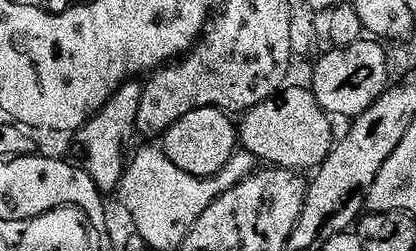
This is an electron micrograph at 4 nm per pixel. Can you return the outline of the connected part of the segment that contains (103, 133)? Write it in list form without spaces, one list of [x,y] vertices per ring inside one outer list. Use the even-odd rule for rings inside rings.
[[[130,80],[122,82],[121,86],[113,95],[111,100],[107,100],[107,104],[103,104],[103,108],[99,113],[92,118],[87,124],[83,124],[75,131],[75,138],[77,138],[77,154],[79,165],[81,169],[86,170],[91,176],[91,180],[95,180],[97,189],[101,191],[102,195],[110,196],[116,195],[121,188],[121,182],[124,179],[127,159],[130,157],[131,149],[129,145],[132,144],[133,138],[138,137],[137,132],[137,117],[139,116],[139,103],[143,101],[143,85],[140,81]]]

